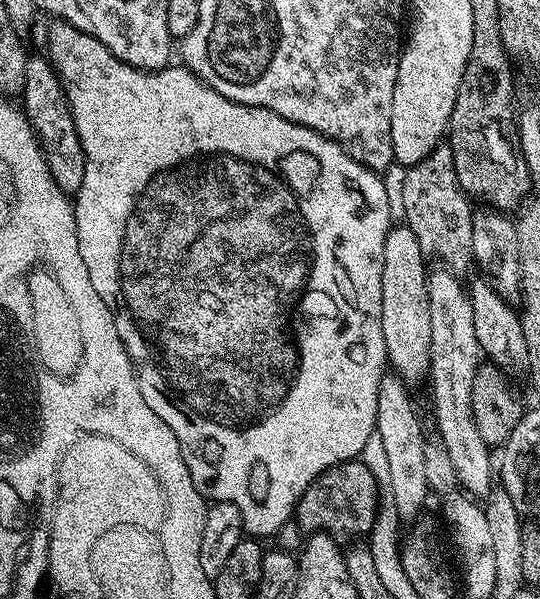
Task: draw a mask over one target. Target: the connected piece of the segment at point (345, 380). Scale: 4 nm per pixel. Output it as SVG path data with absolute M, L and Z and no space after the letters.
M64 21L50 23L53 24L49 27L47 58L58 78L61 79L66 101L69 102L71 109L71 117L75 121L75 129L79 133L79 141L83 145L85 154L83 185L75 192L73 212L79 237L79 253L83 256L83 265L87 265L87 277L91 277L91 285L95 285L95 293L99 293L99 297L103 297L105 304L113 310L113 320L119 329L119 337L127 349L129 360L133 363L133 371L139 381L139 393L143 393L143 401L151 405L151 413L155 413L155 417L159 417L159 421L163 421L169 426L171 433L175 433L195 489L199 489L199 493L205 496L206 500L235 505L235 509L239 509L241 520L245 523L245 531L250 536L273 537L284 522L294 518L297 503L310 483L318 479L328 467L334 467L336 463L356 460L360 456L363 445L366 444L367 437L377 429L376 402L379 401L380 381L387 374L387 356L383 341L383 245L391 226L382 176L369 167L364 167L359 161L355 161L339 144L328 139L326 135L320 135L303 125L287 121L262 107L248 107L215 93L215 89L211 89L202 79L190 73L189 68L184 65L170 65L162 67L159 71L141 71L138 67L119 61L119 57L115 57L115 53L111 53L107 45L75 29L75 25Z

